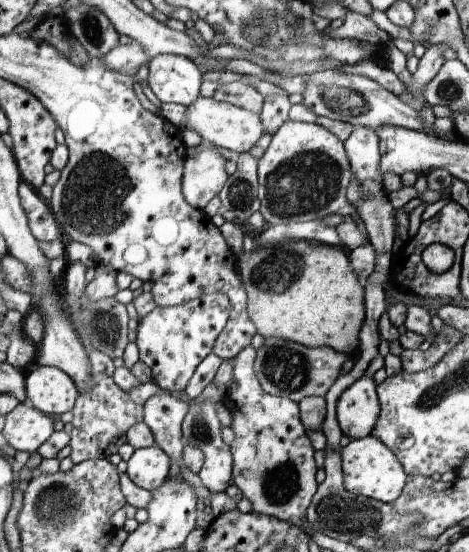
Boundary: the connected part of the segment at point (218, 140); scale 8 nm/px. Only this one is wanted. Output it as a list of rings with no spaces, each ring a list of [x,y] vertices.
[[[198,96],[196,102],[186,106],[186,126],[183,131],[194,130],[200,134],[204,142],[218,148],[228,148],[234,152],[244,153],[262,138],[264,126],[261,116],[238,108],[230,102],[222,102],[214,97]]]

